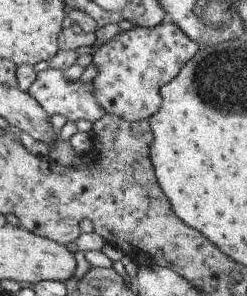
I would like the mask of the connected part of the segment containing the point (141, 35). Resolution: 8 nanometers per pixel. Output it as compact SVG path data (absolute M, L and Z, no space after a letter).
M167 19L149 28L133 26L120 30L91 55L91 63L96 66L96 74L91 79L92 98L105 114L127 122L146 120L158 111L161 102L159 87L168 83L199 47Z

